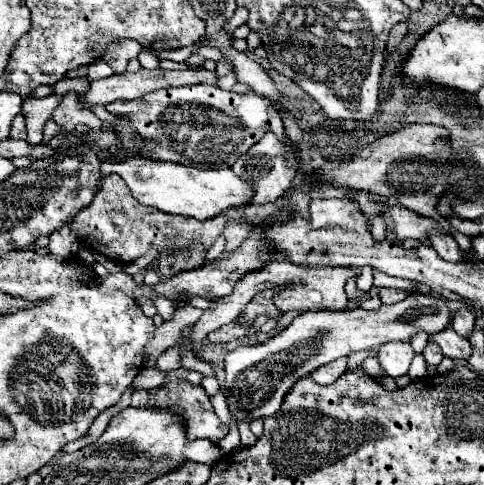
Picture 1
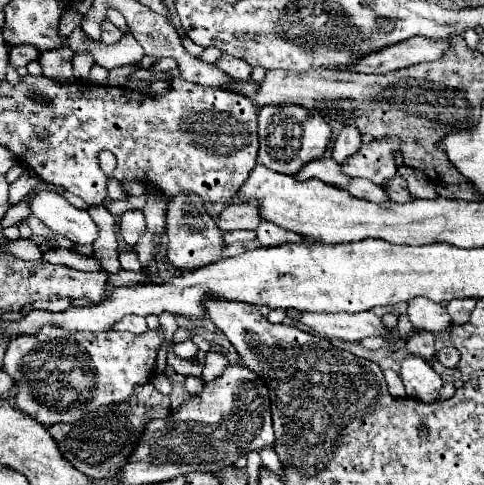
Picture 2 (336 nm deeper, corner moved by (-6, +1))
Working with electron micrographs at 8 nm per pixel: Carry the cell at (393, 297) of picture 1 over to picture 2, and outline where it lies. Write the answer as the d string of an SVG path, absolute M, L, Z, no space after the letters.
M414 297L414 301L408 301L406 315L410 323L422 331L444 331L450 325L446 309L426 297Z

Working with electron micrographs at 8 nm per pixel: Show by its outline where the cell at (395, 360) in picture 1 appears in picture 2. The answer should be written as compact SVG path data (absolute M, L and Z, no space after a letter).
M408 355L402 361L400 377L404 381L406 395L420 399L424 403L436 401L436 395L444 385L442 377L430 367L430 363L424 361L422 357L416 357L416 355Z

